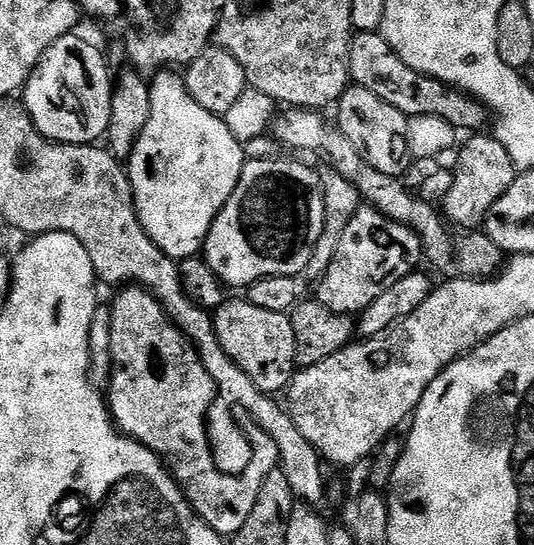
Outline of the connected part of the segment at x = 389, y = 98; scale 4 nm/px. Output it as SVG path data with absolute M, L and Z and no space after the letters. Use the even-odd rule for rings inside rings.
M354 31L349 55L349 78L356 87L371 90L371 94L383 98L387 106L395 106L404 116L422 116L435 114L435 118L443 118L443 122L451 122L451 126L465 134L477 134L482 131L487 117L485 105L480 104L468 92L460 88L452 88L441 80L419 74L411 70L391 50L391 46L381 35L376 32ZM465 131L465 132L464 132Z

